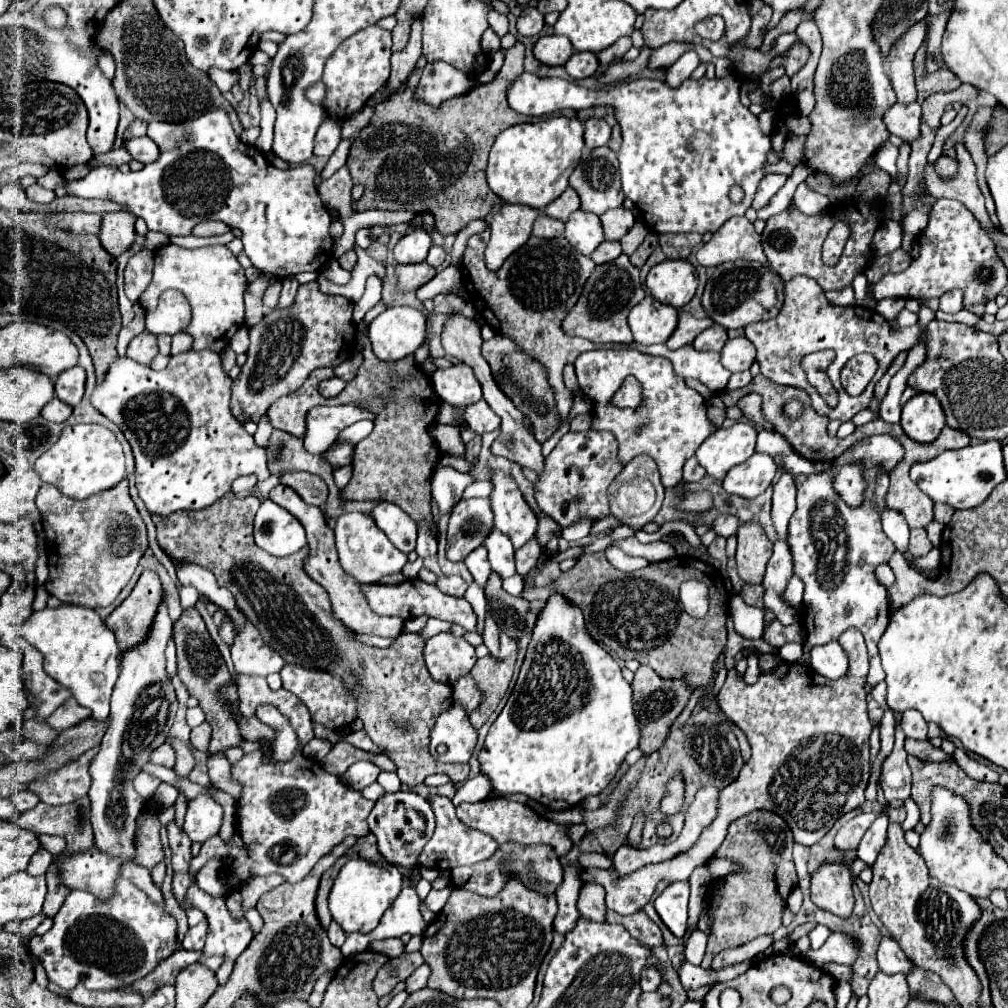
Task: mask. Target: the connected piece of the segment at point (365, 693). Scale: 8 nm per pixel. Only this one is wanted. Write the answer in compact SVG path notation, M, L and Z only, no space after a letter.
M225 494L209 506L207 510L177 510L175 514L169 514L167 518L153 516L153 522L157 526L157 540L159 546L167 556L171 556L177 562L183 564L199 564L213 572L217 578L217 584L231 590L239 612L245 614L245 618L257 626L257 630L263 634L263 642L271 646L287 664L303 666L307 670L327 670L329 674L335 674L343 686L351 694L355 694L357 700L357 716L365 724L365 732L369 738L381 748L383 754L387 754L395 766L399 780L413 788L421 784L429 774L443 772L451 778L451 782L465 782L469 776L469 766L465 764L441 764L429 754L429 738L431 730L443 712L443 706L451 706L451 686L445 682L435 682L425 666L423 658L423 644L425 640L419 634L401 634L389 648L377 648L369 646L361 640L357 640L357 634L353 630L347 630L343 622L335 622L331 618L331 600L327 598L327 590L313 582L307 572L303 570L303 558L307 558L307 546L303 550L295 552L287 558L275 558L267 554L265 550L257 548L253 540L253 518L259 510L261 500L255 496L237 498L235 494Z

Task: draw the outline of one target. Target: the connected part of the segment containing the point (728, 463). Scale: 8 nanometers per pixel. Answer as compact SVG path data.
M745 420L729 426L729 428L719 428L715 434L711 434L695 452L695 458L699 464L707 470L707 474L715 480L723 480L729 468L745 462L753 452L755 452L755 440L757 440L757 428Z

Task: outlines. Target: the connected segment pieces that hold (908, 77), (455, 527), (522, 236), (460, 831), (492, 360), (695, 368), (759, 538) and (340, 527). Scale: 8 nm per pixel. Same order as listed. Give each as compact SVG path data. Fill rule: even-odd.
M923 18L921 22L913 24L909 34L899 38L899 46L895 46L891 54L887 54L885 64L889 68L889 78L899 104L911 104L917 100L915 80L913 80L913 56L919 50L921 42L925 40L927 32L929 32L929 20Z
M469 498L455 504L447 528L447 558L451 562L465 560L475 548L483 546L489 530L493 530L493 514L489 498Z
M503 204L499 208L489 224L491 240L485 250L485 262L489 270L497 270L515 250L519 250L519 246L527 242L533 222L539 214L541 212L531 206Z
M435 794L435 796L429 796L429 804L433 806L433 812L437 818L437 828L435 828L433 840L429 840L423 848L423 852L419 854L419 866L425 866L425 868L437 866L439 870L453 870L455 866L481 862L497 850L499 844L489 834L483 834L479 830L471 830L469 826L459 822L459 818L455 814L455 806L451 804L449 798Z
M495 336L495 338L487 340L487 342L483 342L483 358L489 362L493 378L497 380L499 388L513 400L513 404L533 424L535 440L539 444L543 444L547 438L551 438L551 434L555 434L555 430L559 428L561 418L559 418L559 412L557 412L557 406L555 406L553 392L547 386L543 366L537 360L527 358L523 352L519 352L515 342L509 340L507 336Z
M631 342L629 348L637 348L647 354L659 354L659 356L669 358L675 366L677 376L681 376L683 380L697 378L711 392L723 390L731 378L731 372L727 368L723 368L723 364L719 362L717 352L697 352L693 346L669 350L665 344L655 344L651 348L645 348L645 346L637 346L635 342Z
M755 522L741 524L737 530L737 572L745 584L761 584L763 570L771 558L773 542Z
M349 512L337 518L335 524L337 554L343 570L351 574L357 582L379 582L383 576L399 574L407 564L407 556L399 550L393 550L389 538L375 526L375 520L363 512Z

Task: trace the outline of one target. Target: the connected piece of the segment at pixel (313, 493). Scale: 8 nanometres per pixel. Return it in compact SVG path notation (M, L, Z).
M283 472L281 482L291 486L307 504L323 506L327 502L327 496L329 496L327 484L315 474L309 474L309 472Z

